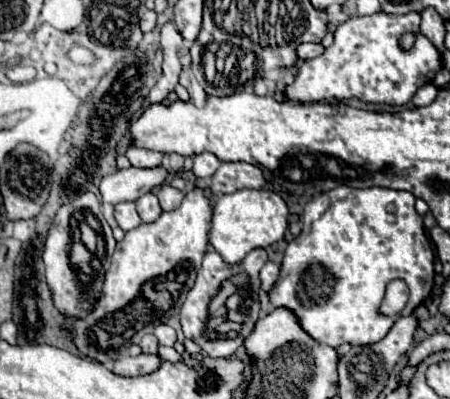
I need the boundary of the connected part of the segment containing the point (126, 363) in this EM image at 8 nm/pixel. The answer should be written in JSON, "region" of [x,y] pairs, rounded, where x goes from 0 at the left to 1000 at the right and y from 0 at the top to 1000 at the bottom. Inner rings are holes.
{"region":[[[313,885],[304,895],[269,895],[269,900],[260,900],[256,915],[251,915],[251,935],[273,940],[273,945],[304,945],[304,940],[340,935],[353,915],[358,915],[358,900],[349,890]]]}

